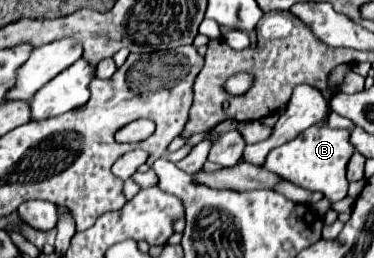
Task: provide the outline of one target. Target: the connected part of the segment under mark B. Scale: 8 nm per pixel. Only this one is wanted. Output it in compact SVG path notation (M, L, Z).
M311 127L293 141L287 141L269 151L263 169L281 175L283 179L305 187L309 191L321 191L329 201L339 201L347 195L347 163L355 147L351 145L351 131L331 127Z

